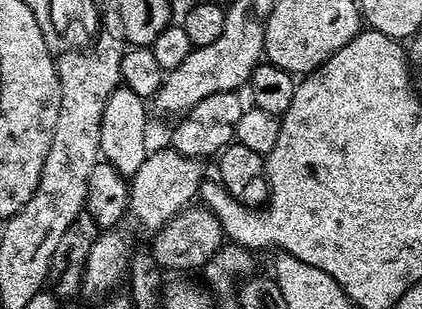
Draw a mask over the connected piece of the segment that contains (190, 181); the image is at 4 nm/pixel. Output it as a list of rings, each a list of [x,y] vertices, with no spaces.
[[[163,146],[159,152],[151,151],[140,162],[140,170],[129,177],[130,206],[129,215],[142,228],[157,230],[164,227],[177,212],[191,203],[190,199],[198,196],[198,187],[202,185],[204,173],[203,161],[193,160],[180,154],[175,148]]]

